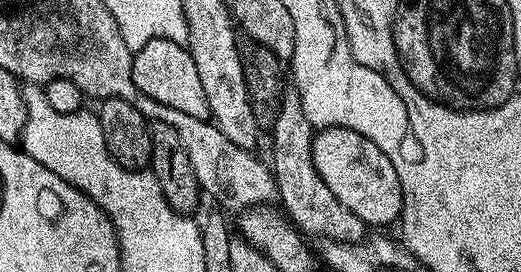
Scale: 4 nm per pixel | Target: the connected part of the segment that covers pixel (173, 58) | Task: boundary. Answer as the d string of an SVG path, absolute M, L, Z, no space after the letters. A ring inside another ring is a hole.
M165 38L144 40L141 48L133 52L131 65L133 82L141 94L153 98L153 102L161 102L161 106L173 106L173 110L181 110L181 114L190 114L192 118L212 119L209 98L205 98L197 65L184 45Z

